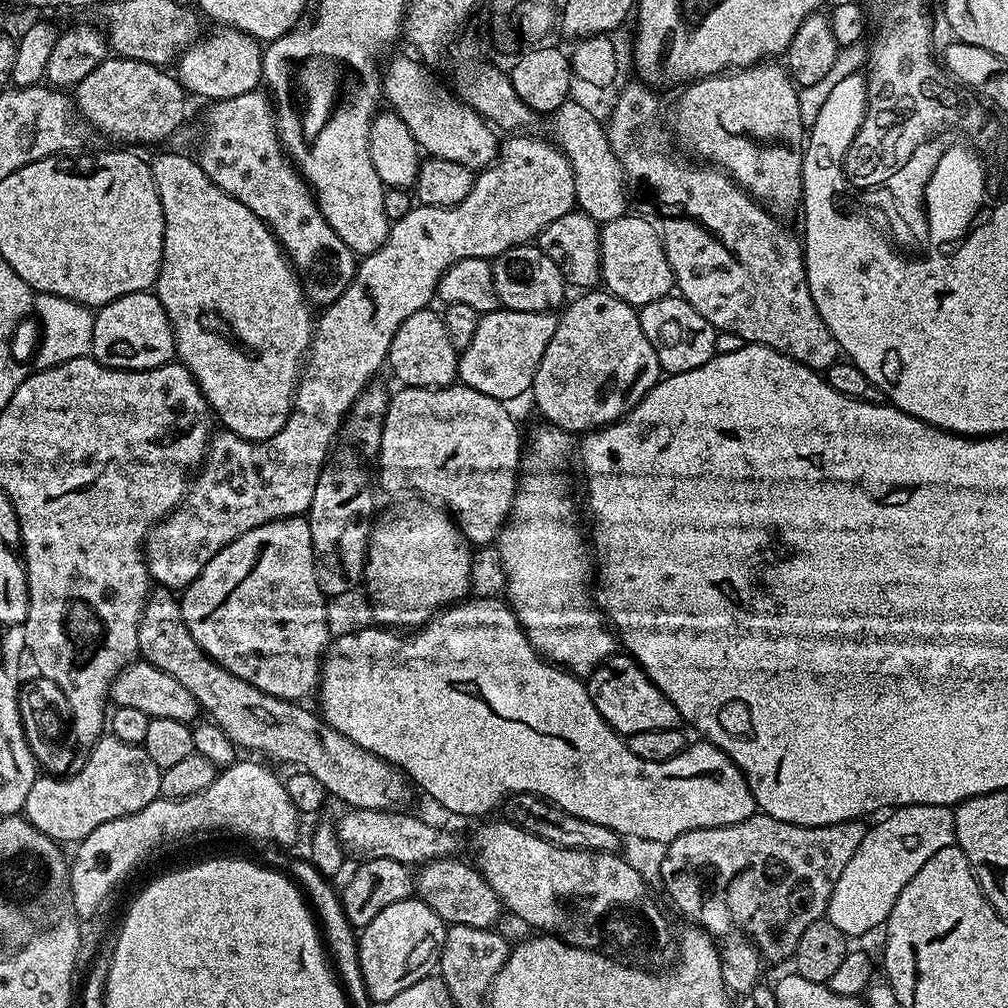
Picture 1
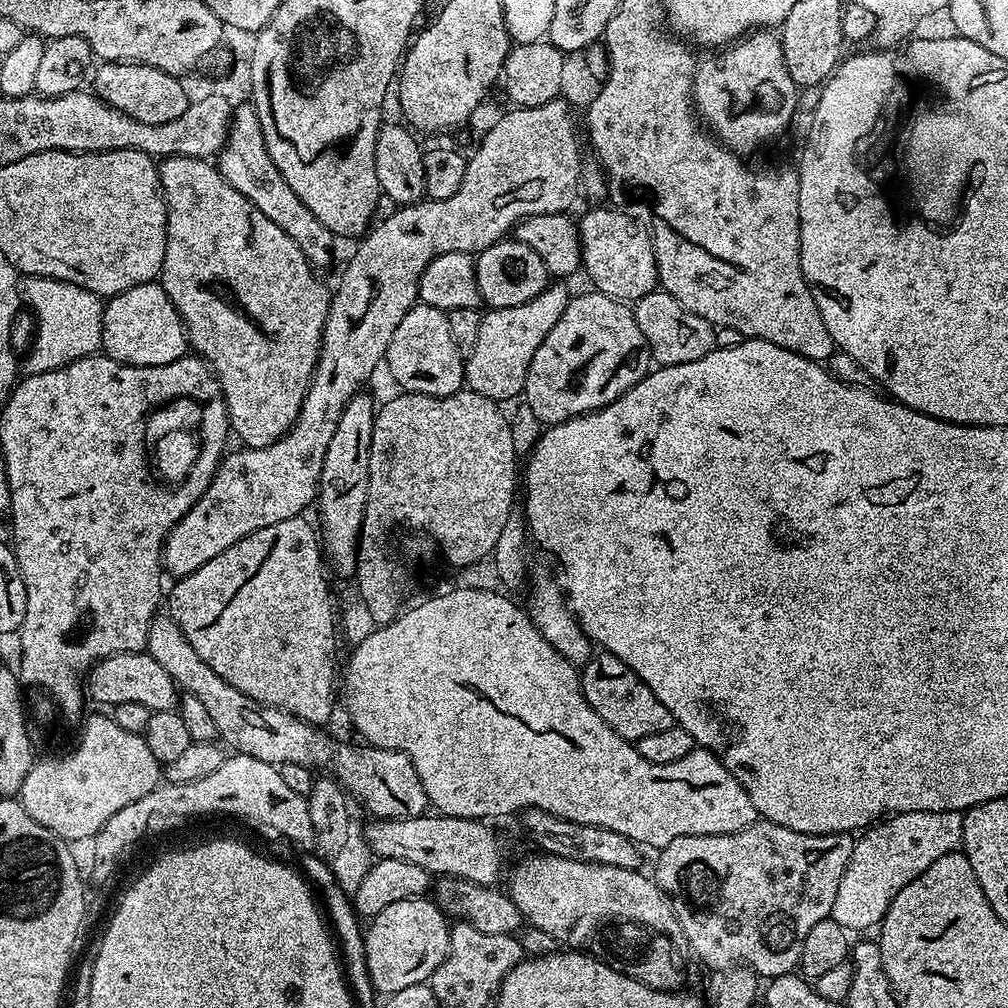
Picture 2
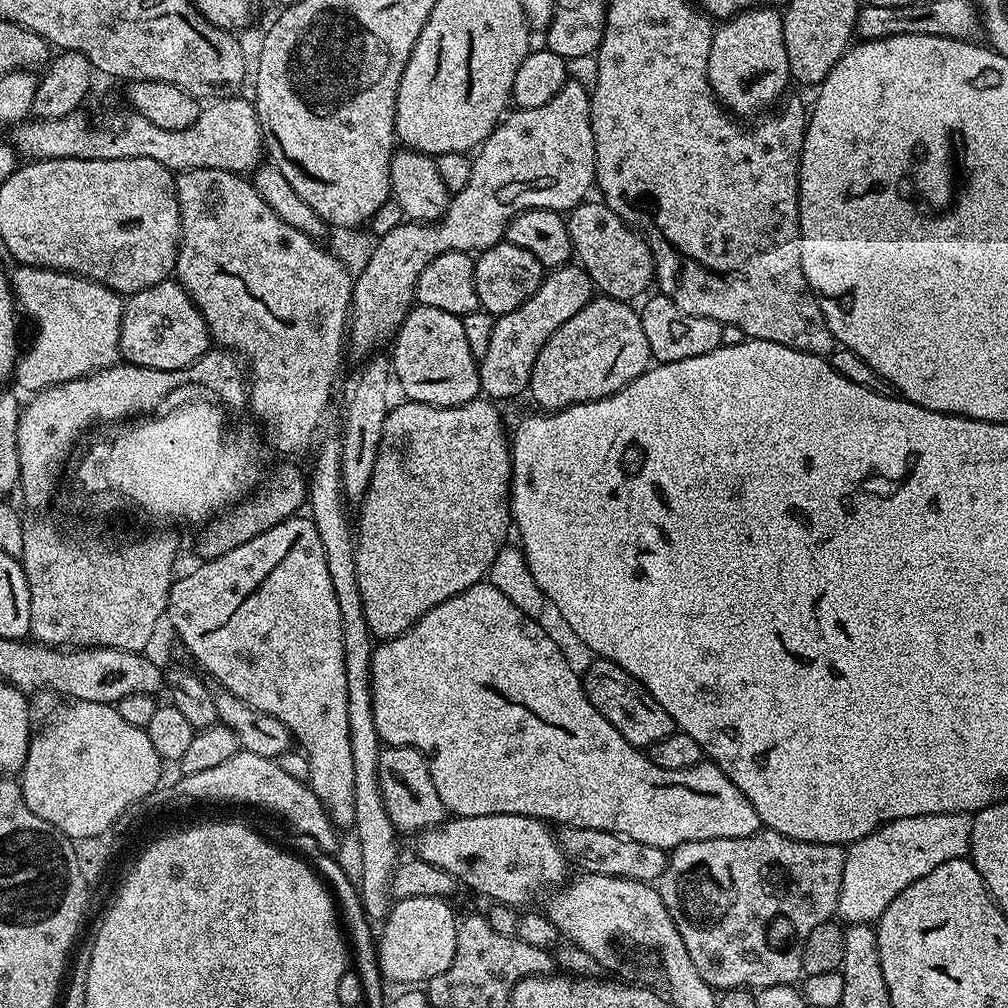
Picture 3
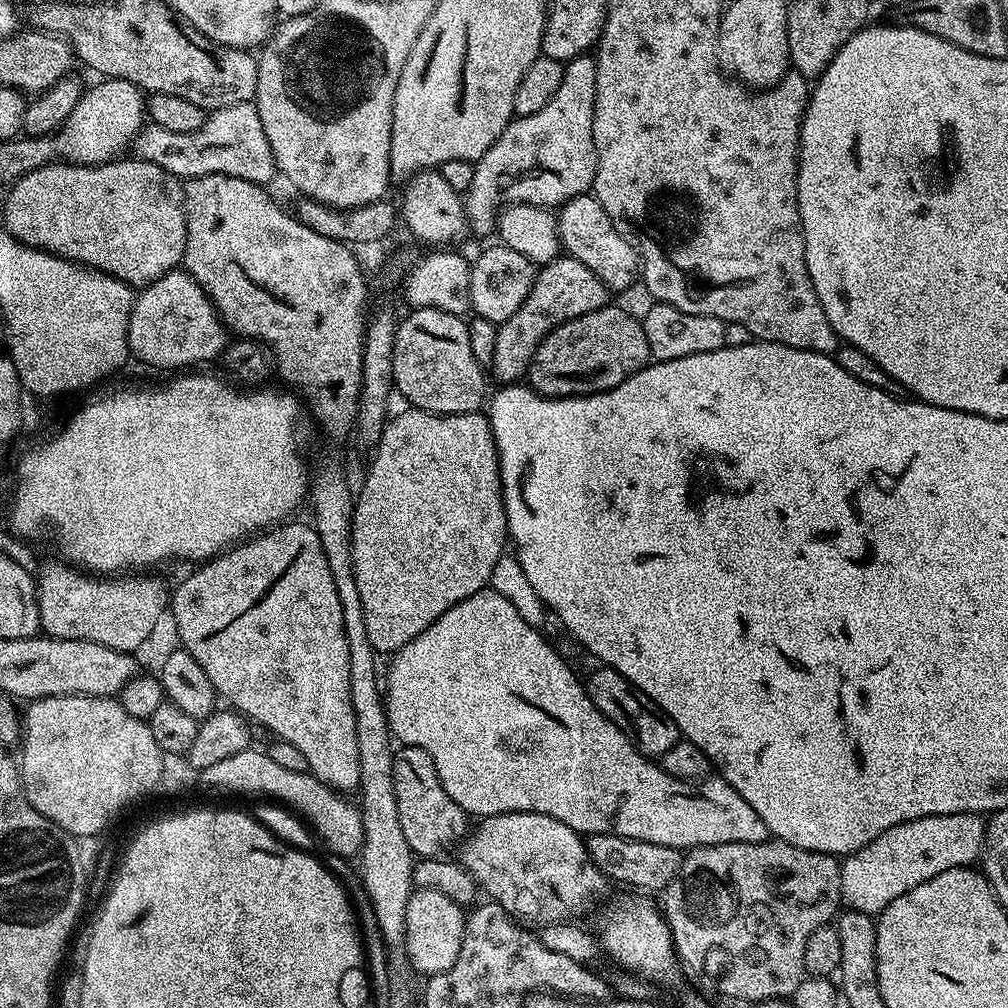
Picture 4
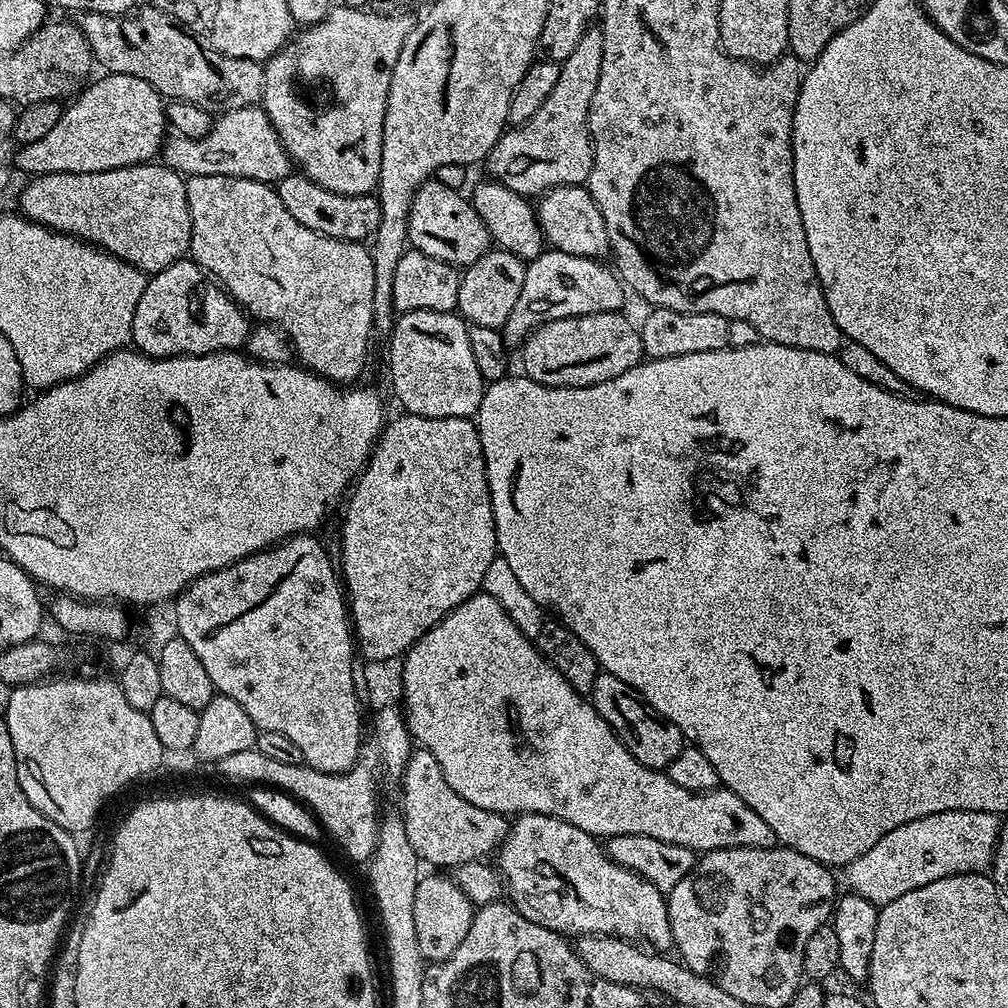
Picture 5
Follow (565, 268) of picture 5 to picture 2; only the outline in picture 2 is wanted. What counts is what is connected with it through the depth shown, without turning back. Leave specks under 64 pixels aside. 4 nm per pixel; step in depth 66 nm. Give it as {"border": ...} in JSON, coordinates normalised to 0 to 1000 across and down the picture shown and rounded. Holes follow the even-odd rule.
{"border":[[[549,281],[537,294],[518,304],[490,306],[479,311],[478,323],[474,326],[474,340],[470,342],[468,349],[463,350],[460,359],[460,380],[467,388],[493,399],[508,397],[511,393],[513,396],[519,390],[522,371],[526,367],[526,359],[534,348],[534,343],[538,343],[542,331],[546,331],[546,327],[550,327],[550,319],[554,319],[554,315],[558,315],[563,303],[565,289],[563,290],[563,286],[560,282],[563,281]]]}

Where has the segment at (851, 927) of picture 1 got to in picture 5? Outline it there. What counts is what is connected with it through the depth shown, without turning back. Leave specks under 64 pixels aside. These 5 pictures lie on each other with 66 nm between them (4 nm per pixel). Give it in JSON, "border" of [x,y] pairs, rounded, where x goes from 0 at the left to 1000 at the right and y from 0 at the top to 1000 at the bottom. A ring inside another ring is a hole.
{"border":[[[938,804],[919,812],[907,812],[907,815],[899,815],[899,819],[883,823],[879,831],[871,831],[871,835],[867,835],[859,847],[840,857],[841,877],[845,880],[842,882],[865,897],[876,899],[887,895],[887,891],[895,891],[895,887],[903,887],[903,883],[911,883],[911,879],[919,879],[919,875],[931,875],[931,871],[942,871],[946,867],[959,865],[975,866],[983,858],[984,848],[988,846],[993,816],[989,807],[962,804]]]}

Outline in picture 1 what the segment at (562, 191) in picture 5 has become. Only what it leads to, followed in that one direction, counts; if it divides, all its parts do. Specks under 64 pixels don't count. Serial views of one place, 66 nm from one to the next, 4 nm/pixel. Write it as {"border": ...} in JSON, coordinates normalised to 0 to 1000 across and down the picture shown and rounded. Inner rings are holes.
{"border":[[[620,212],[597,223],[595,228],[595,276],[598,285],[617,300],[638,304],[668,289],[669,279],[661,248],[647,221],[634,212]]]}

